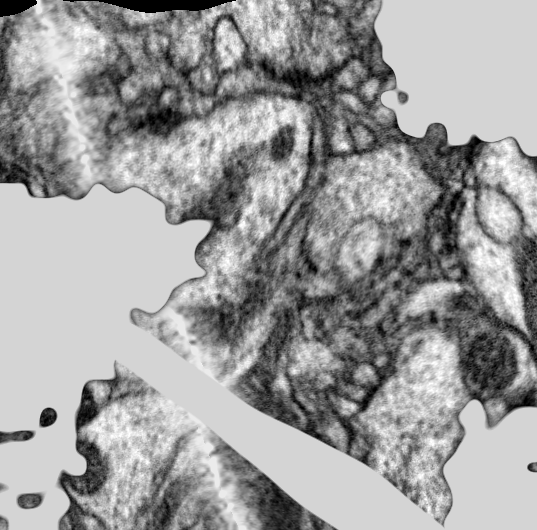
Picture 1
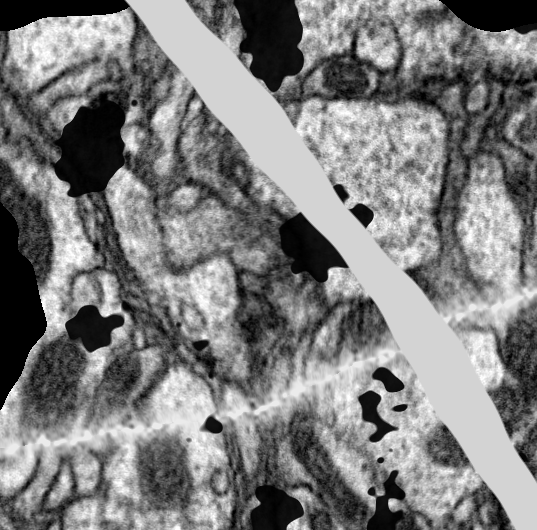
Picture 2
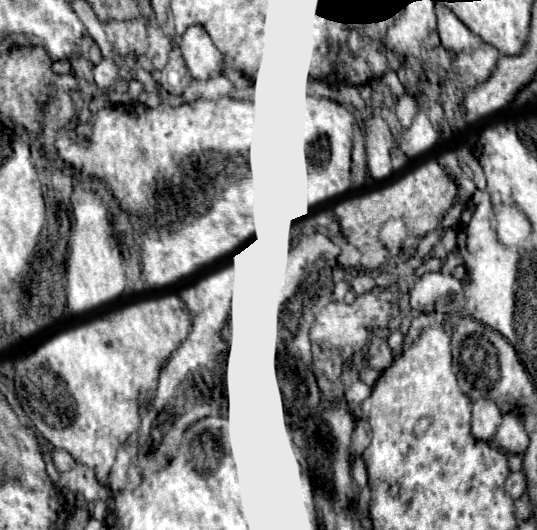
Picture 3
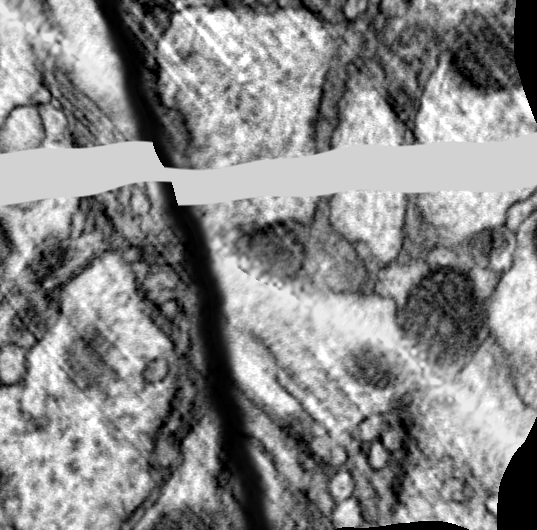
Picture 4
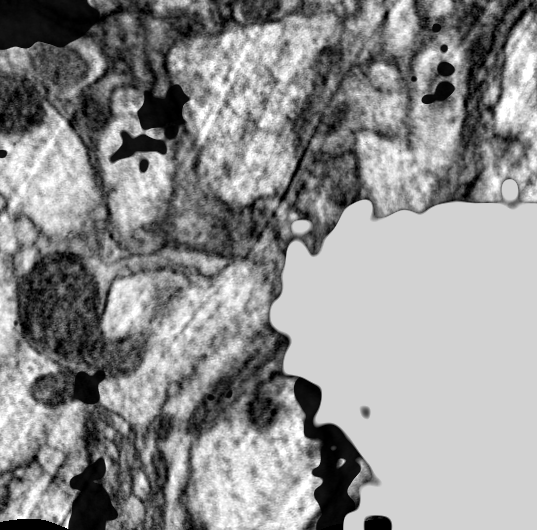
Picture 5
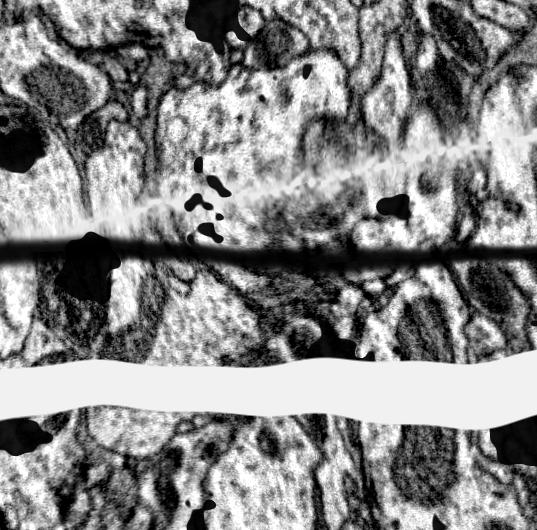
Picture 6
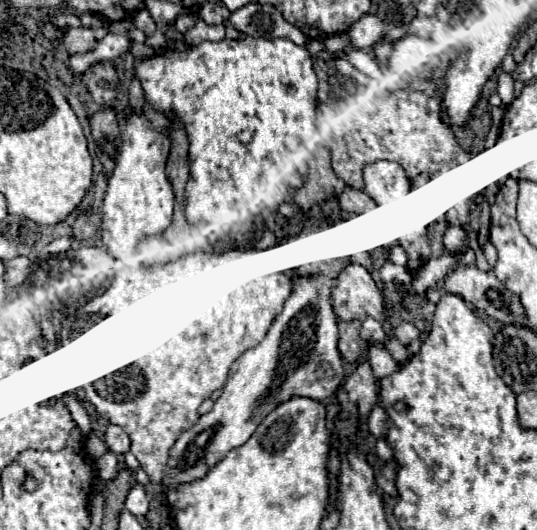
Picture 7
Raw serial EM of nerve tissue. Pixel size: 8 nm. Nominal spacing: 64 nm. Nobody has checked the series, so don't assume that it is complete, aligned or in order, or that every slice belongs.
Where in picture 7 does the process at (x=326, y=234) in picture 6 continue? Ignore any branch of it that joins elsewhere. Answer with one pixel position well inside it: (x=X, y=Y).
(x=405, y=130)

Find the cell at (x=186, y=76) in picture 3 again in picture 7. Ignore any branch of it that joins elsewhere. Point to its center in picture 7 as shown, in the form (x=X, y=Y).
(x=212, y=16)

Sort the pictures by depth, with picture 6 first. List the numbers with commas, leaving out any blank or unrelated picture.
6, 5, 2, 4, 7, 1, 3

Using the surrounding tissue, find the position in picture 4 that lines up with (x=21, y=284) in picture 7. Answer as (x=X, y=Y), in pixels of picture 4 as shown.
(x=478, y=301)

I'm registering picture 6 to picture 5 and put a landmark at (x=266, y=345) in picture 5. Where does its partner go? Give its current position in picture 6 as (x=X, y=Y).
(x=256, y=342)

